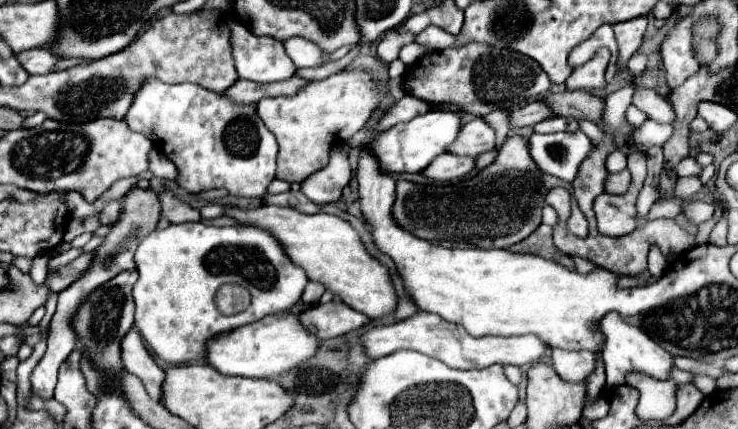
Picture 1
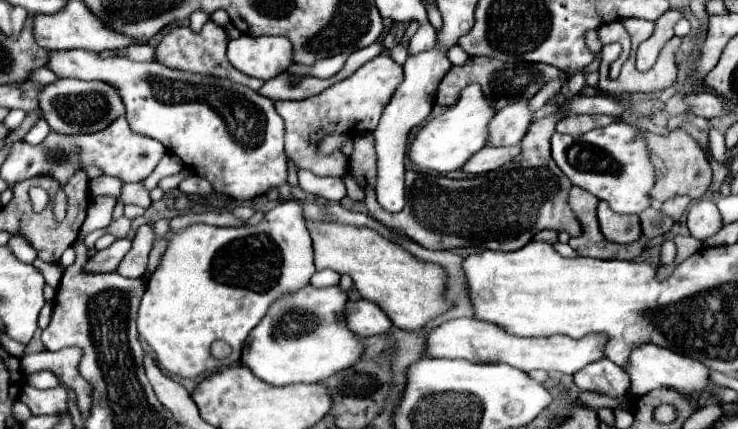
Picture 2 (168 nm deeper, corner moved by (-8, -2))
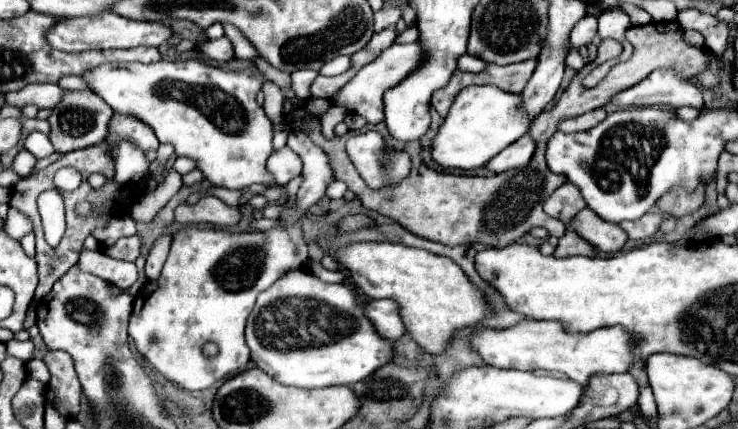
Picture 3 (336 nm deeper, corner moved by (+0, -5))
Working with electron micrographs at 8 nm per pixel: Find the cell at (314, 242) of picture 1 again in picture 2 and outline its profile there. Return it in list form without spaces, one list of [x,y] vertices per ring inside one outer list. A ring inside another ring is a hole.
[[[306,218],[306,228],[314,242],[316,270],[330,268],[340,276],[348,274],[354,280],[354,288],[360,292],[360,296],[380,306],[396,328],[420,330],[426,322],[450,308],[450,302],[444,298],[446,274],[440,266],[418,262],[398,244],[384,240],[378,232],[364,226]]]

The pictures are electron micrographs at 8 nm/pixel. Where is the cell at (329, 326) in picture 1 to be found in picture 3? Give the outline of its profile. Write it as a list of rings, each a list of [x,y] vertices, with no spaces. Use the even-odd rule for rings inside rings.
[[[378,299],[366,305],[366,315],[376,323],[376,331],[390,341],[400,339],[406,333],[406,327],[400,317],[400,307],[392,299]]]

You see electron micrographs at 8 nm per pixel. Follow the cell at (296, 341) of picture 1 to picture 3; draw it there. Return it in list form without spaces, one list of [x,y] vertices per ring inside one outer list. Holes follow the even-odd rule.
[[[300,267],[300,269],[292,269],[292,271],[286,271],[270,289],[262,291],[256,299],[256,305],[248,317],[245,328],[245,340],[252,351],[252,361],[262,369],[266,371],[268,375],[272,375],[272,379],[276,379],[278,383],[284,383],[284,385],[292,385],[292,387],[304,387],[304,389],[316,389],[316,387],[332,387],[332,385],[354,385],[362,379],[366,379],[368,375],[372,375],[376,369],[388,365],[394,361],[394,347],[388,339],[380,337],[378,331],[374,329],[374,325],[370,323],[370,319],[366,317],[364,313],[364,307],[358,303],[354,291],[350,287],[346,287],[344,283],[324,283],[320,281],[308,267]]]

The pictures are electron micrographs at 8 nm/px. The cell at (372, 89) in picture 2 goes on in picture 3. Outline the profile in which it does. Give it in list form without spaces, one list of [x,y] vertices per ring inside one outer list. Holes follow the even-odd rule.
[[[420,41],[414,43],[394,43],[392,47],[388,47],[386,51],[380,53],[378,59],[374,59],[372,63],[364,65],[334,97],[332,103],[334,105],[346,105],[348,111],[352,113],[360,113],[362,117],[368,119],[368,123],[380,123],[384,119],[384,101],[382,95],[384,91],[396,87],[400,81],[404,81],[412,71],[416,71],[424,61],[424,49],[420,45]]]

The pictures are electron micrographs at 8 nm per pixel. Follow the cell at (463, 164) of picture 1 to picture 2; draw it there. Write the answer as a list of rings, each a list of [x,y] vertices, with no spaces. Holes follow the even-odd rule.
[[[484,146],[482,150],[478,150],[478,152],[462,166],[462,172],[474,174],[474,176],[486,174],[486,172],[490,172],[490,170],[500,168],[500,166],[506,164],[508,160],[516,158],[518,152],[520,152],[518,146],[512,146],[512,148],[504,148],[504,146],[500,146],[500,148],[490,148],[490,146]]]

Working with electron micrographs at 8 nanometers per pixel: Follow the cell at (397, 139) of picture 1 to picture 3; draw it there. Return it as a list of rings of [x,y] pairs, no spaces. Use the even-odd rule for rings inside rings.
[[[494,85],[466,87],[464,91],[460,91],[434,139],[432,145],[434,161],[442,167],[454,169],[484,167],[504,147],[508,147],[510,143],[514,143],[516,139],[530,131],[534,117],[522,111],[520,103],[522,103],[520,95],[502,91]]]

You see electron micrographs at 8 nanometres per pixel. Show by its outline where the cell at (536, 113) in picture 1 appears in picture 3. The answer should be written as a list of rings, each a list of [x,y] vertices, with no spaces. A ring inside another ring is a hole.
[[[656,69],[648,75],[648,79],[630,87],[628,91],[620,91],[612,99],[616,107],[642,107],[642,105],[668,105],[672,109],[690,105],[702,107],[700,89],[684,77],[678,77],[674,69]]]

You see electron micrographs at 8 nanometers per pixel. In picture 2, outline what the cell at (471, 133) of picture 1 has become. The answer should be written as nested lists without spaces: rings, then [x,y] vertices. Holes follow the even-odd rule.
[[[526,100],[504,106],[488,124],[488,146],[516,146],[532,122]]]

